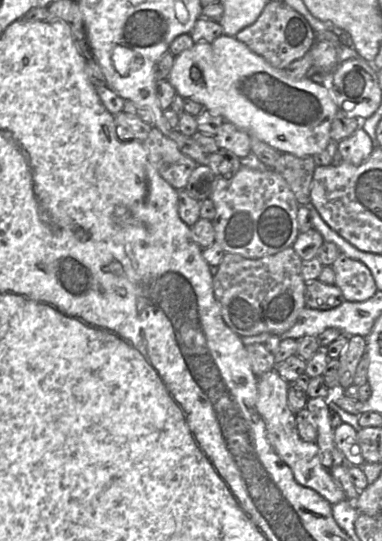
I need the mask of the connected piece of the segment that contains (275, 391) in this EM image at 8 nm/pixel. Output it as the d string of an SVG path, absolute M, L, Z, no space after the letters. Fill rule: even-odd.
M275 369L257 377L257 409L264 421L268 440L279 457L290 467L298 484L313 489L331 505L335 505L347 497L329 469L322 465L316 442L304 441L299 436L295 423L296 414L290 410L287 401L290 386Z

